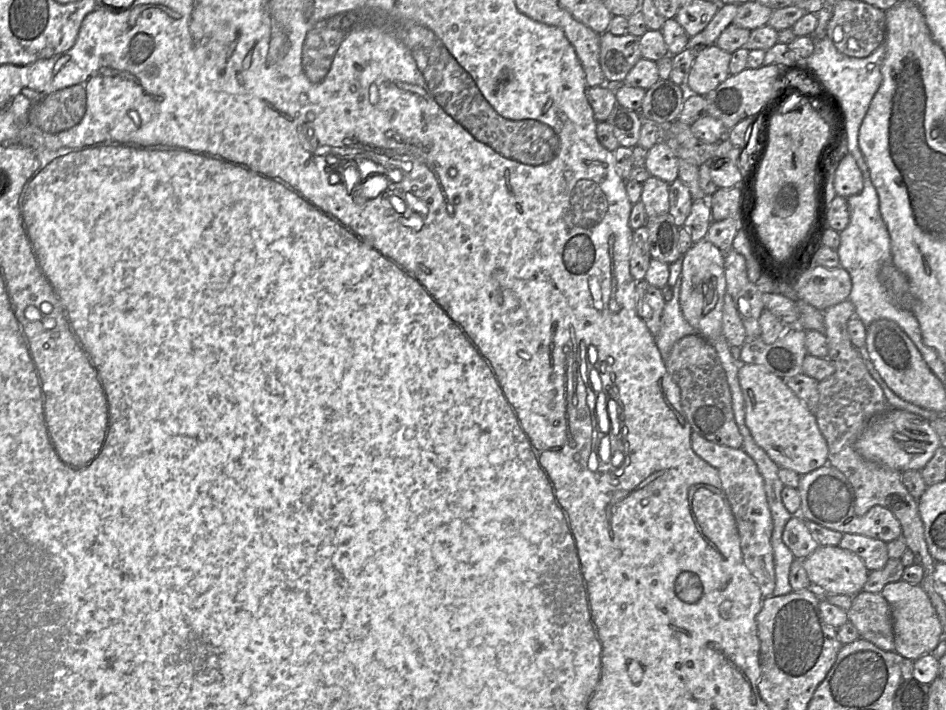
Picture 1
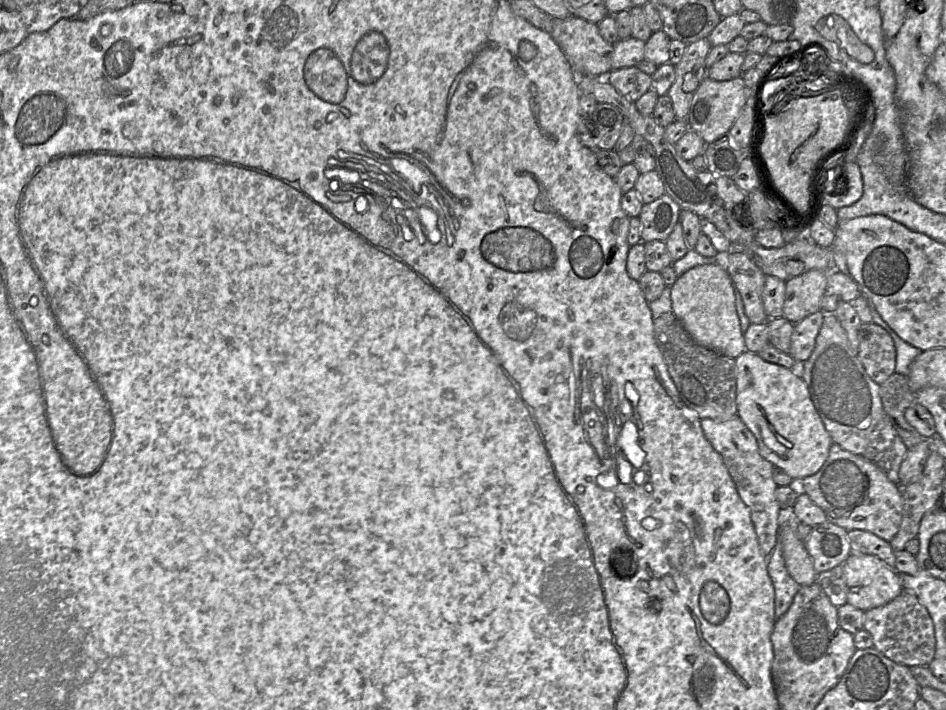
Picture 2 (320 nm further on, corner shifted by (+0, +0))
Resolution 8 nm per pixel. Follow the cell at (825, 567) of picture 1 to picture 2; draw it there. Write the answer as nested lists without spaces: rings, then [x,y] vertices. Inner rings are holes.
[[[851,553],[843,564],[843,574],[847,603],[862,611],[885,605],[904,591],[901,575],[874,555]]]

